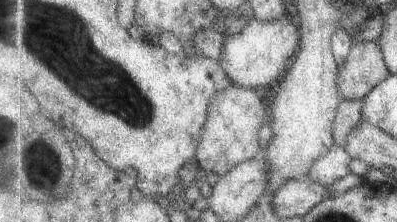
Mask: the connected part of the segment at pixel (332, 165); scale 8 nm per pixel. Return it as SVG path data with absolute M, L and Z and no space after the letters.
M334 145L331 151L319 160L316 160L309 176L316 183L329 187L350 173L350 170L348 170L350 159L352 158L343 147Z

